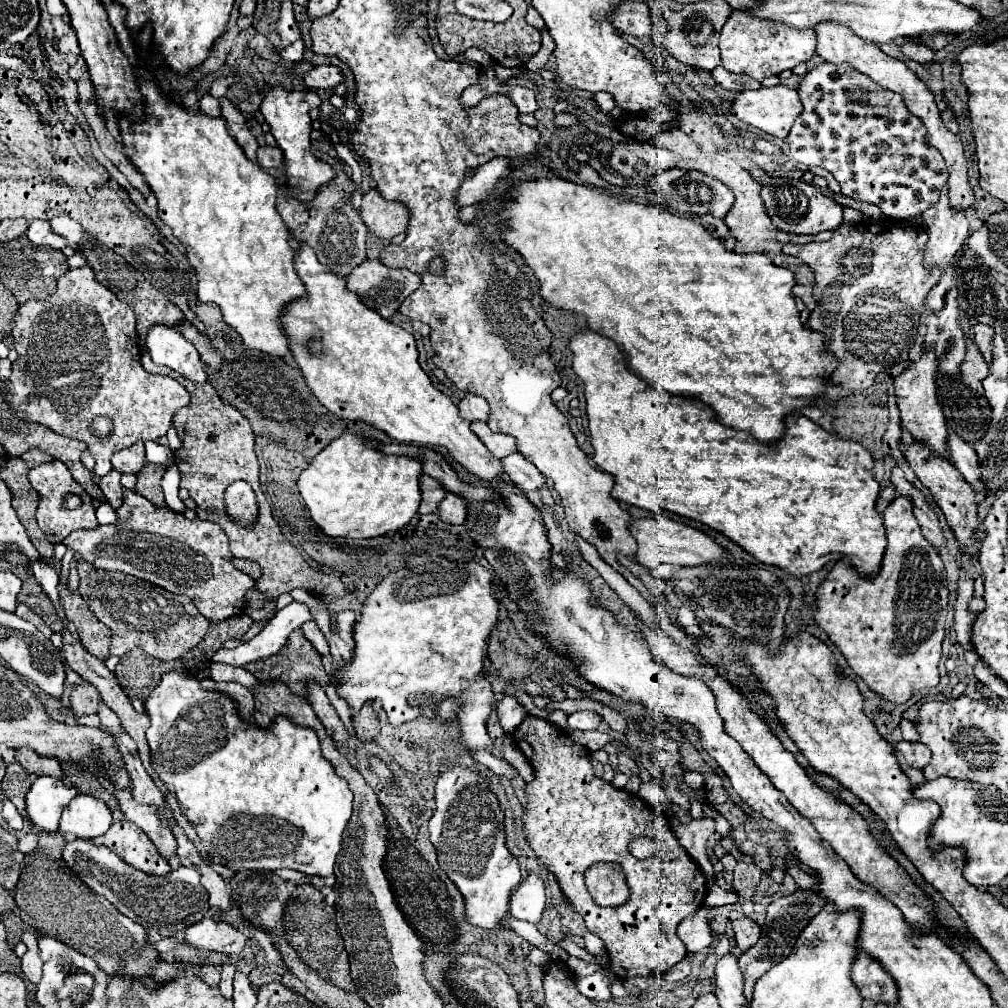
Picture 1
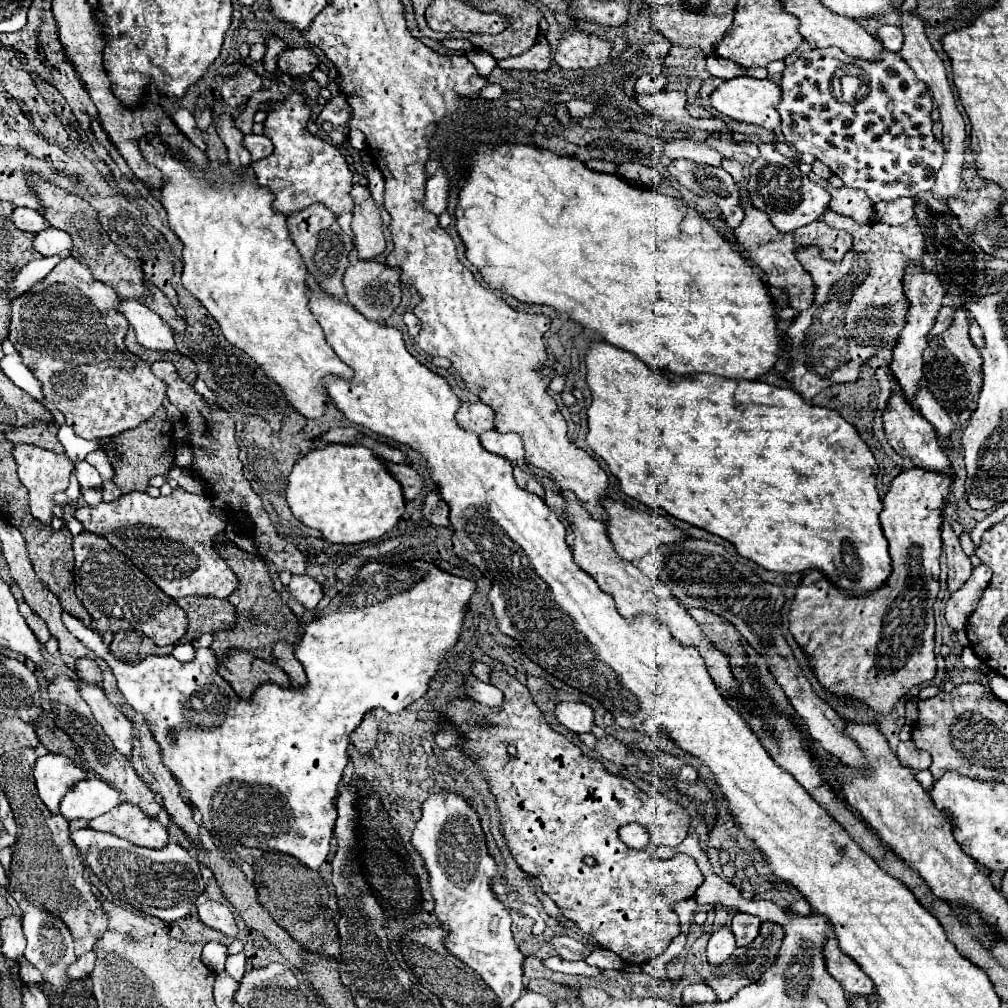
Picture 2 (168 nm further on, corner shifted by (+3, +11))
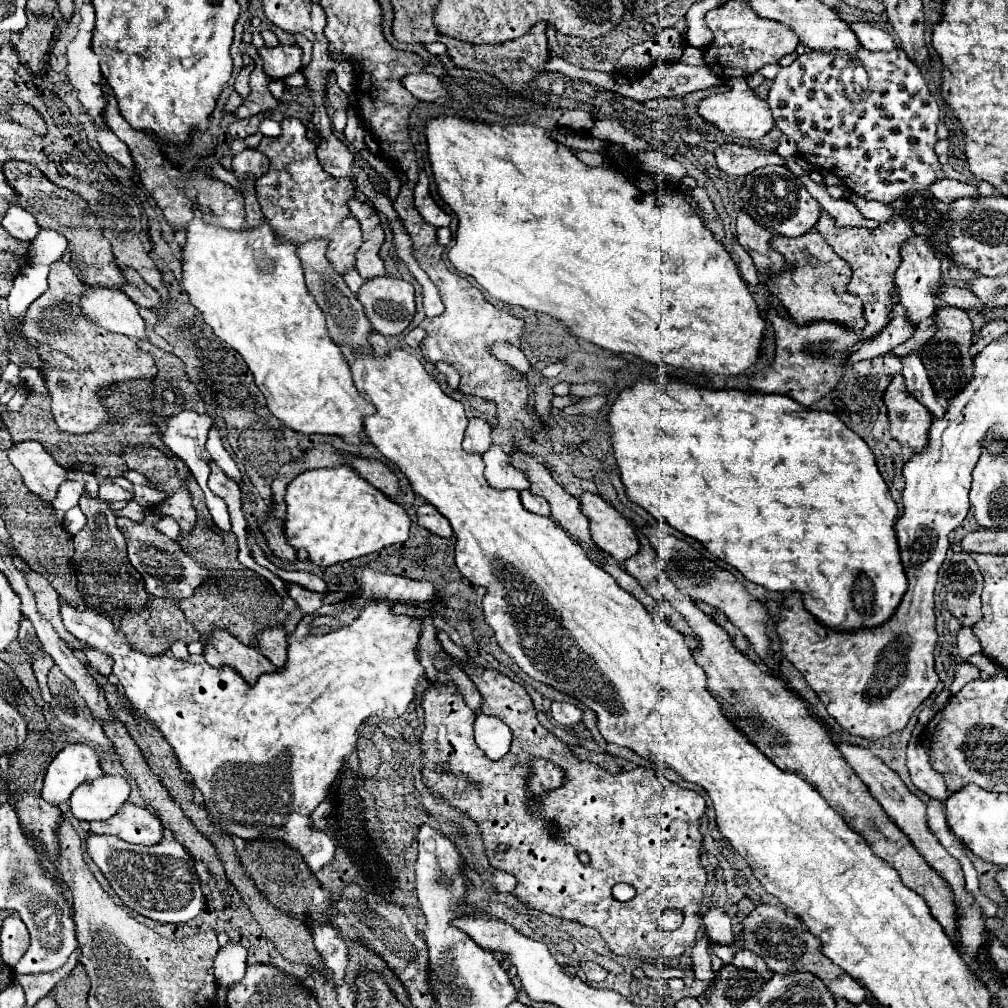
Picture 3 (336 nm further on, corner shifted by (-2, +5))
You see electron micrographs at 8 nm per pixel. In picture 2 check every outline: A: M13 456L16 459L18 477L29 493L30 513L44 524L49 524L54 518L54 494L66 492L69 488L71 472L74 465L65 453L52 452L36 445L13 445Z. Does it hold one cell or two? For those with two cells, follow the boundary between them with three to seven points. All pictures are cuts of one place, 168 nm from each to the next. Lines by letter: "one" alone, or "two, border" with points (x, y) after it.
A: one

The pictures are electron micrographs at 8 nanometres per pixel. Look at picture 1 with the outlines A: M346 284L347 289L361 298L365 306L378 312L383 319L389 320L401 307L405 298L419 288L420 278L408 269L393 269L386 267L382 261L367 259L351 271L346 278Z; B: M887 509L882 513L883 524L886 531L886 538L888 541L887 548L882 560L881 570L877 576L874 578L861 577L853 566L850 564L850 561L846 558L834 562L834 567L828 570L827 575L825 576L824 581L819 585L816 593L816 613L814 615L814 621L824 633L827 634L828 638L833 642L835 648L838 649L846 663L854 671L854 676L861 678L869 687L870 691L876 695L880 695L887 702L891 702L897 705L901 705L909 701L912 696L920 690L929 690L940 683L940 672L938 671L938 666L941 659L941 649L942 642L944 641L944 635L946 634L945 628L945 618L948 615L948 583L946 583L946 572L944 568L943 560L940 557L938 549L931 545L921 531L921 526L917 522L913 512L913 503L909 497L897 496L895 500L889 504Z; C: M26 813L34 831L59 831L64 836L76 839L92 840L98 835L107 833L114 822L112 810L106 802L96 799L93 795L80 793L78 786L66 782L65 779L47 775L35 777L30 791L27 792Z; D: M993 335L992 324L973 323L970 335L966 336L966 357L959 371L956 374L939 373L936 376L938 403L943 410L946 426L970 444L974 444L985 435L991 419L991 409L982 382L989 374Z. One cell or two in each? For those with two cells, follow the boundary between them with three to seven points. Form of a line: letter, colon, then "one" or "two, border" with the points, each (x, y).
A: one
B: one
C: two, border (80, 793), (61, 811), (58, 830)
D: two, border (970, 334), (980, 355), (988, 363)

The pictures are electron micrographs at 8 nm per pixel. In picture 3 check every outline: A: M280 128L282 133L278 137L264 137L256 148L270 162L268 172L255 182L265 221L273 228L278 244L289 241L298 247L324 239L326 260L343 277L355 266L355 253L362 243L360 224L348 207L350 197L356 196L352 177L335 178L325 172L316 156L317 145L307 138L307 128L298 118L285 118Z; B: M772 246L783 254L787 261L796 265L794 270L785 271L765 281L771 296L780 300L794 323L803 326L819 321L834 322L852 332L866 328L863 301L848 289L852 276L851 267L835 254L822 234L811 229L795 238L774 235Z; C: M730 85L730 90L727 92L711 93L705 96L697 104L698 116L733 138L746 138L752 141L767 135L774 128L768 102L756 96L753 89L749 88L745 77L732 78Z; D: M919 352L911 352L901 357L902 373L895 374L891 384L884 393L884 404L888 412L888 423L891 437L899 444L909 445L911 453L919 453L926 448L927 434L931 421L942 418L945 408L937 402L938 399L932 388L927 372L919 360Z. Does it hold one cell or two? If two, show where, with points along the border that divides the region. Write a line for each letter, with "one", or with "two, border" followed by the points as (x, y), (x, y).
A: one
B: one
C: one
D: two, border (902, 373), (906, 389), (934, 418)

